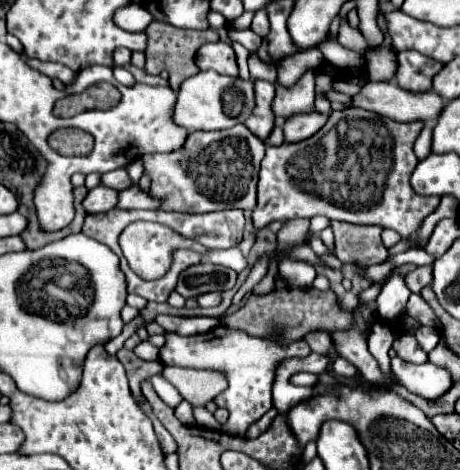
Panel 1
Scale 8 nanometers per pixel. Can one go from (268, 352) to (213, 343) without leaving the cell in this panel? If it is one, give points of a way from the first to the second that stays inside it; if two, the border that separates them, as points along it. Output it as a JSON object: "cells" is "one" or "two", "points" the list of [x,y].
{"cells":"one","points":[[237,357]]}

